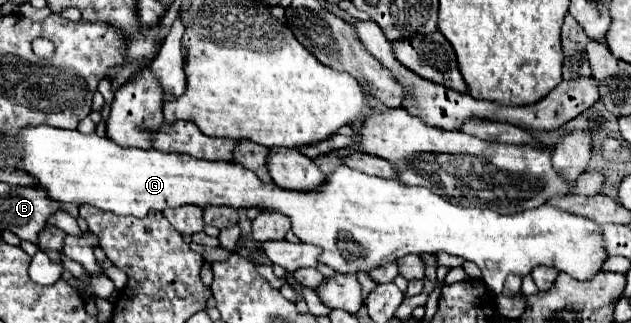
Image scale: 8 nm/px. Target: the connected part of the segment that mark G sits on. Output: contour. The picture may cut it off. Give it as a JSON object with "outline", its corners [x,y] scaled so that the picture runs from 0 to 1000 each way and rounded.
{"outline":[[[55,390],[36,396],[27,421],[36,483],[33,520],[62,557],[65,576],[78,588],[78,607],[94,625],[116,625],[122,638],[144,632],[160,650],[173,650],[189,669],[217,669],[227,675],[239,650],[281,644],[293,632],[306,638],[363,638],[363,644],[414,644],[420,656],[445,656],[461,675],[461,718],[471,724],[477,749],[509,768],[506,811],[534,836],[537,848],[566,848],[601,830],[613,811],[626,811],[645,786],[686,780],[699,774],[731,793],[753,811],[765,842],[765,873],[784,904],[794,910],[797,873],[807,848],[838,848],[851,824],[876,824],[886,842],[899,842],[914,867],[933,867],[946,848],[962,805],[959,755],[952,737],[952,700],[933,675],[902,663],[880,638],[861,632],[845,650],[832,650],[813,669],[797,669],[781,650],[765,644],[731,644],[715,632],[705,613],[696,613],[677,582],[648,582],[635,563],[597,551],[537,514],[515,551],[509,588],[445,588],[442,576],[420,576],[407,539],[376,514],[372,502],[350,495],[322,495],[300,477],[255,471],[246,458],[195,458],[173,433],[170,421],[128,415],[122,402],[97,402],[84,390]]]}

